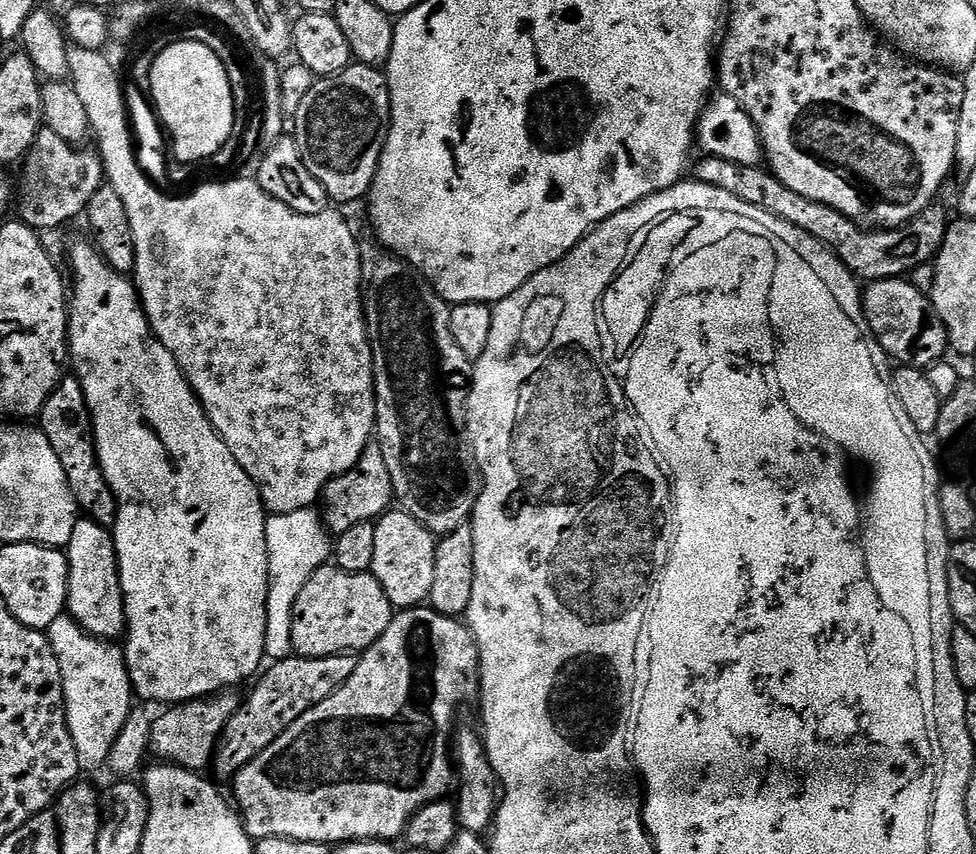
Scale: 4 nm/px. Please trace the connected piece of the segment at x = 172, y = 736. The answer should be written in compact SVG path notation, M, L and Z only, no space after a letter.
M225 690L215 696L204 696L201 700L185 700L182 704L165 707L160 717L152 721L149 736L151 755L156 755L157 761L184 768L188 772L203 773L204 767L211 765L214 760L216 743L226 730L230 718L240 709L242 696L239 691Z

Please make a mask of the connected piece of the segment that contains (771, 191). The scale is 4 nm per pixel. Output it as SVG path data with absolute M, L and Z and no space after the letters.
M704 156L698 160L694 164L694 176L700 183L718 186L718 190L726 190L726 194L734 194L734 198L742 198L742 202L750 202L750 206L758 206L758 210L766 210L790 222L790 226L810 234L826 245L861 281L907 277L918 266L935 261L944 246L950 217L937 206L929 206L899 228L869 230L861 228L838 210L822 202L810 202L810 198L802 198L802 194L790 190L790 186L782 186L767 167L740 166L738 162L728 162L726 158L717 156Z

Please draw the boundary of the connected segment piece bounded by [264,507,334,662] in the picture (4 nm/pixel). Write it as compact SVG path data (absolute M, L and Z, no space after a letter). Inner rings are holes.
M315 507L294 510L290 514L268 516L266 546L268 547L268 601L266 602L266 646L265 657L269 661L285 660L293 655L292 623L294 602L302 594L302 586L319 568L329 563L334 552L330 533Z

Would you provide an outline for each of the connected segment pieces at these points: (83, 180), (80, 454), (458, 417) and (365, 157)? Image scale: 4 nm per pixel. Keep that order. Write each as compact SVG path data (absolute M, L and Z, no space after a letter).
M46 126L41 127L22 161L24 173L20 176L20 190L18 186L19 219L41 233L51 228L63 229L75 216L85 215L90 198L94 198L106 180L103 160L95 151L87 152L86 149L71 144L62 134L54 134L54 130Z
M65 375L60 381L60 387L52 391L46 406L40 411L38 427L41 432L46 434L46 438L50 438L50 446L54 446L54 454L58 454L58 462L62 462L62 470L66 470L68 485L77 505L83 511L85 508L88 511L85 513L91 519L105 526L111 525L116 519L116 499L106 482L104 471L100 469L100 459L96 453L96 435L92 432L92 412L88 408L86 394L75 375Z
M372 238L360 244L360 265L362 266L362 278L366 285L362 292L364 314L368 321L368 338L372 341L372 369L374 370L374 390L376 391L374 436L380 445L382 455L386 457L386 466L390 470L392 495L395 503L403 511L409 512L433 536L437 538L449 536L451 532L471 521L472 512L476 509L476 500L480 496L480 484L478 483L477 473L474 471L474 460L470 455L470 445L466 435L468 431L468 390L472 387L474 361L466 358L466 354L462 354L458 341L454 339L454 334L450 331L450 314L452 313L450 305L433 290L428 279L417 268L413 268L408 261L400 259L393 252L389 252L383 244Z
M353 62L338 74L319 77L310 86L310 94L302 98L302 106L298 106L294 124L298 150L302 150L302 162L306 162L310 174L322 182L329 201L336 203L337 200L340 204L363 201L372 190L378 162L392 125L392 94L388 90L387 75L379 67Z

